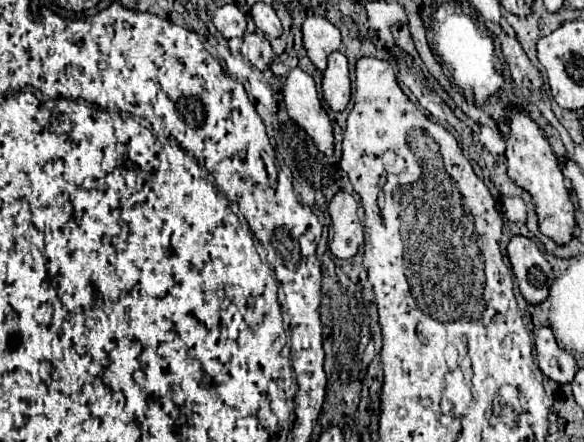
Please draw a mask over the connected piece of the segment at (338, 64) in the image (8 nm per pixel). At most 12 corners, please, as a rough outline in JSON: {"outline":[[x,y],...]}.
{"outline":[[341,51],[329,55],[323,99],[343,111],[351,97],[349,63]]}

